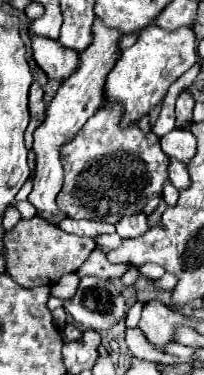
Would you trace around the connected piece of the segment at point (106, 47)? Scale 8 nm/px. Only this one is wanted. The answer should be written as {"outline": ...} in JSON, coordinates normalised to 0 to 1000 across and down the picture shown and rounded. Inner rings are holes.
{"outline":[[[461,53],[451,64],[451,117],[392,139],[392,181],[373,181],[284,235],[275,256],[255,261],[245,283],[235,283],[235,304],[225,320],[206,325],[206,336],[167,352],[167,411],[176,411],[176,464],[167,464],[167,501],[137,523],[137,539],[186,560],[186,576],[235,587],[245,597],[284,603],[324,576],[314,565],[275,549],[275,523],[304,501],[304,432],[294,432],[294,389],[324,384],[333,373],[353,373],[373,363],[373,352],[422,331],[422,320],[441,309],[461,309],[480,299],[480,288],[510,277],[520,267],[520,203],[539,192],[539,181],[578,165],[588,155],[588,101],[598,85],[569,85],[559,75],[520,75],[490,53]]]}

